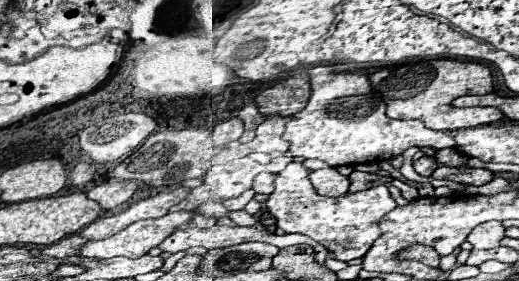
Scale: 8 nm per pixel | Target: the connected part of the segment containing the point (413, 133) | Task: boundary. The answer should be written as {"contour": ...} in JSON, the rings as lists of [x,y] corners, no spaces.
{"contour":[[[318,65],[310,69],[310,83],[312,83],[312,95],[308,105],[294,115],[292,121],[286,123],[282,139],[290,143],[290,153],[292,157],[302,157],[302,159],[320,159],[332,167],[338,165],[358,165],[358,163],[380,163],[388,161],[396,155],[402,155],[408,147],[454,147],[454,137],[444,131],[434,131],[428,129],[422,121],[398,121],[390,119],[386,115],[386,103],[380,97],[370,95],[370,79],[366,73],[344,73],[336,71],[332,65]]]}

